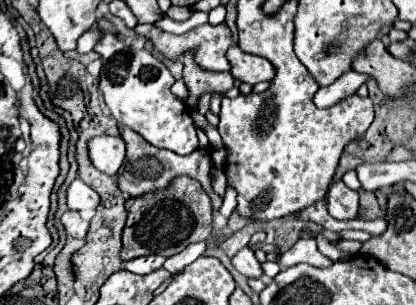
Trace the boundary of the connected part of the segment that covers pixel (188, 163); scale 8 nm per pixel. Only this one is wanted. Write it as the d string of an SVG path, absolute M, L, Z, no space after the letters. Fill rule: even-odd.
M120 125L120 133L122 133L122 139L126 143L126 161L122 165L122 169L118 171L118 187L130 195L130 197L140 197L144 193L150 193L150 191L158 191L162 187L166 187L172 179L176 177L182 177L182 175L188 175L196 181L200 181L200 185L204 187L204 191L210 195L210 201L212 201L212 209L218 211L220 205L222 205L222 197L214 193L212 189L212 179L210 179L210 171L214 167L214 161L212 161L212 149L196 149L192 151L190 155L178 155L174 151L166 151L166 149L158 149L154 145L150 145L148 141L144 141L138 133L130 131L130 129L124 129Z

